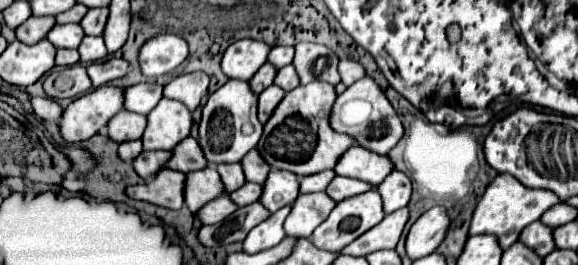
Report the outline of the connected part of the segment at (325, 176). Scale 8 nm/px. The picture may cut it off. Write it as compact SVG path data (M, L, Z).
M320 171L316 175L306 175L300 177L300 193L314 193L314 191L324 191L328 183L334 179L334 171Z

